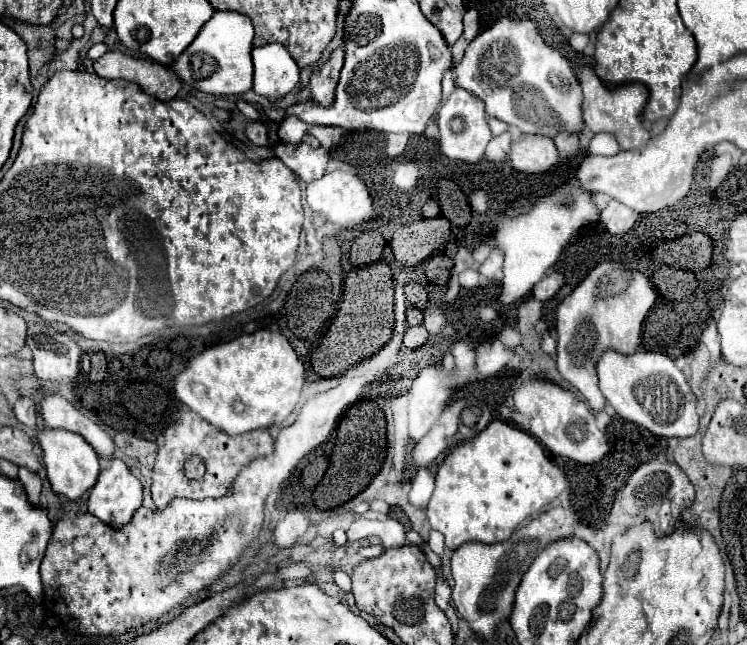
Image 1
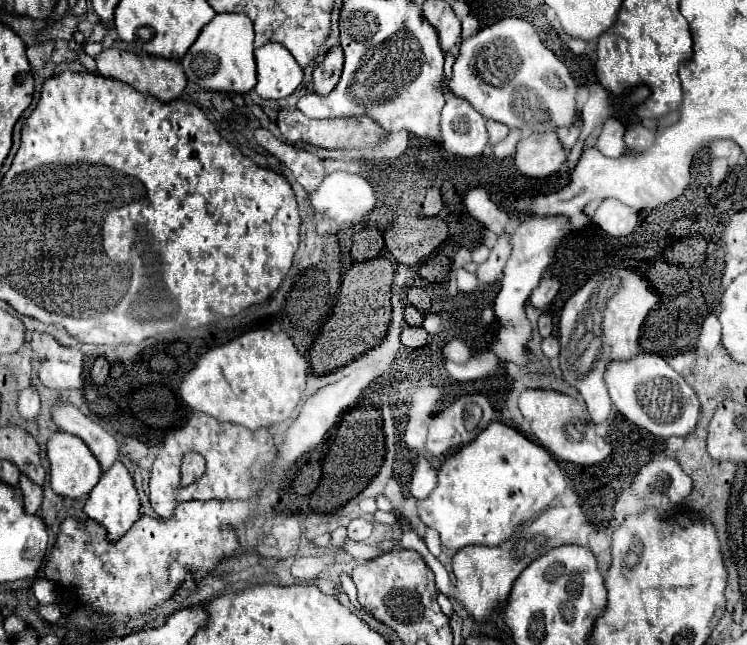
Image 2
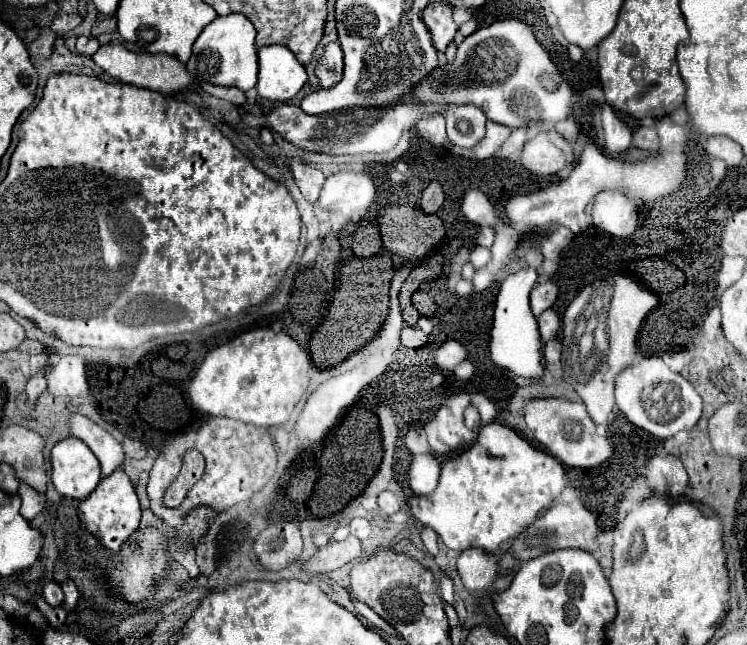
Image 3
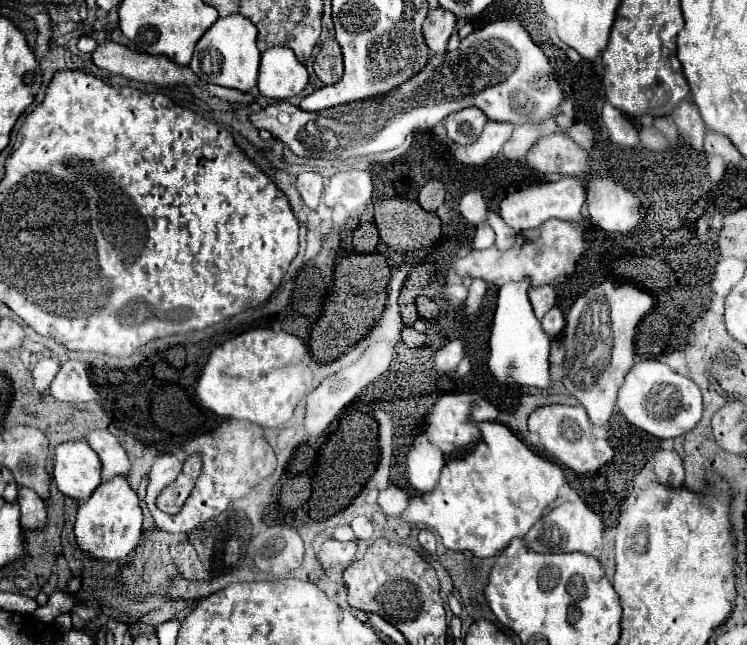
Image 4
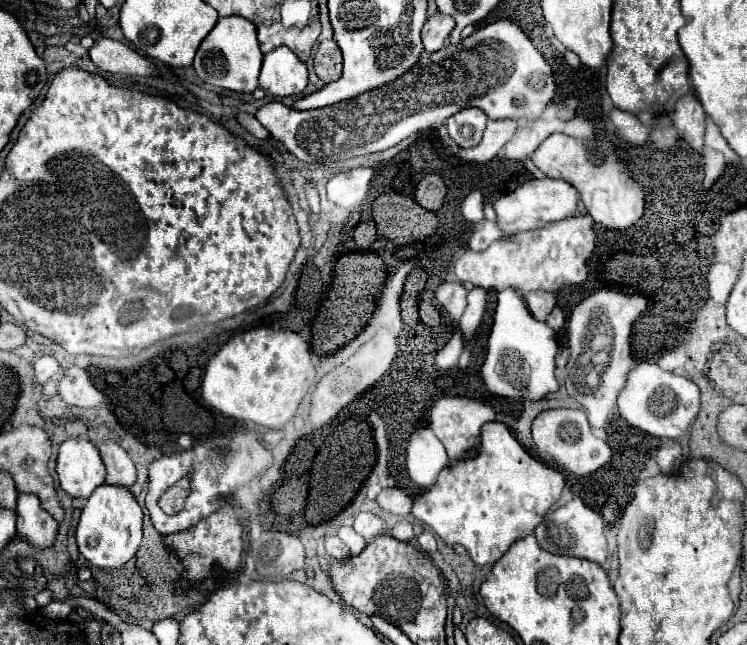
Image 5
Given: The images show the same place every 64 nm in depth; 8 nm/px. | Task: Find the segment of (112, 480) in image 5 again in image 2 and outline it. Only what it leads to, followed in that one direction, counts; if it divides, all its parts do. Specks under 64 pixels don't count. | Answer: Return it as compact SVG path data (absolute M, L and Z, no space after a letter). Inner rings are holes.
M60 404L54 408L52 416L62 432L74 434L86 442L86 446L92 450L104 472L118 460L120 450L116 438L108 434L102 426L98 426L94 420L84 416L78 408L70 404Z

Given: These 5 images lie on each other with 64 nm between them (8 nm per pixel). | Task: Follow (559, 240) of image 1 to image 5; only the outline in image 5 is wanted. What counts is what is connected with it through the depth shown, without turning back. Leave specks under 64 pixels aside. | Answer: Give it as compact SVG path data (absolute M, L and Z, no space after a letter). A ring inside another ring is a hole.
M502 290L498 294L498 306L494 314L492 332L488 338L486 360L480 368L486 390L492 396L518 400L518 402L544 400L548 394L554 394L560 388L554 374L556 354L558 354L558 344L554 340L554 330L546 322L538 322L530 318L526 304L522 302L522 296L516 290Z

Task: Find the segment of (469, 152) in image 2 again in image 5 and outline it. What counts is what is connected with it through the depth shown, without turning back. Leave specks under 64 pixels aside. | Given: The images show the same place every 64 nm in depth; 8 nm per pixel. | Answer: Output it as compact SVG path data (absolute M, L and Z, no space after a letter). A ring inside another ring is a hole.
M466 108L450 116L446 126L448 126L452 140L460 148L472 148L482 140L486 122L488 122L488 116L480 108Z

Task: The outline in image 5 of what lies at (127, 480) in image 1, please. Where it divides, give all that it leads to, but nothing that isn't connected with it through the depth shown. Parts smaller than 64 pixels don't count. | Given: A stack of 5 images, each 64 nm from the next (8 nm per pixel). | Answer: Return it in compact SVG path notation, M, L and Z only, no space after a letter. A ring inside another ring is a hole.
M110 484L98 486L82 508L80 522L76 528L76 542L80 554L92 566L116 568L132 560L142 542L142 508L138 506L132 492Z

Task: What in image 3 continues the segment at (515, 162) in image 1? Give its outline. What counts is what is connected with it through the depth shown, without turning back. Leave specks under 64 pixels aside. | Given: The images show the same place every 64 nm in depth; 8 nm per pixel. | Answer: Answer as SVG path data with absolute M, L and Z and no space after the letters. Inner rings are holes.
M558 132L536 134L522 150L522 166L538 176L550 176L574 160L574 146Z

